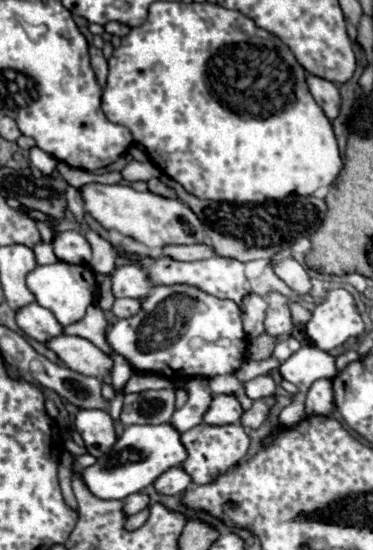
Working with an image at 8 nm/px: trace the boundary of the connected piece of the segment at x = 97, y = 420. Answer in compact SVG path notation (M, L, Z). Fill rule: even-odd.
M80 410L74 420L74 428L86 442L86 450L100 458L112 444L116 442L114 422L108 412L104 410Z

